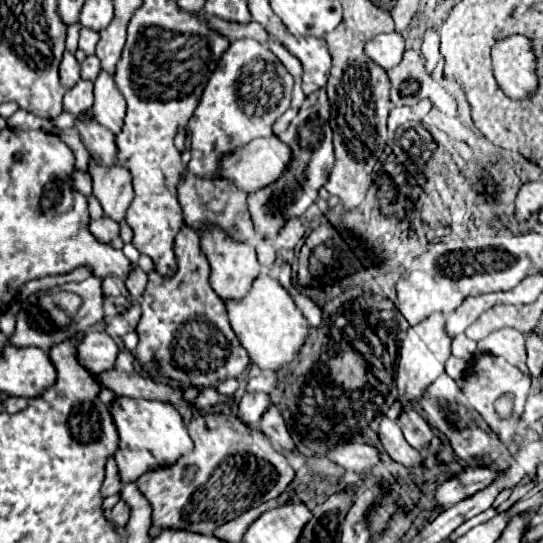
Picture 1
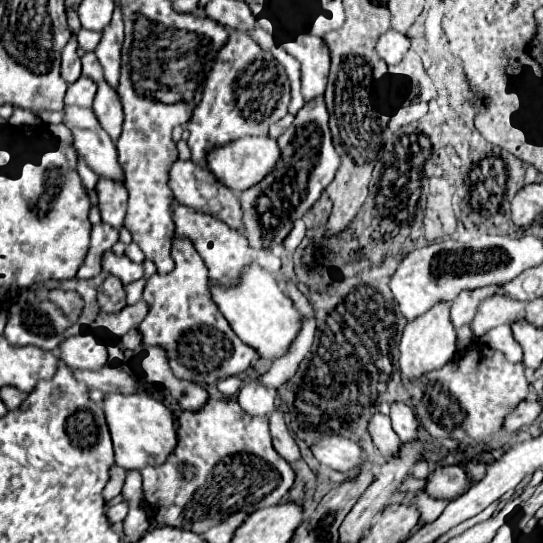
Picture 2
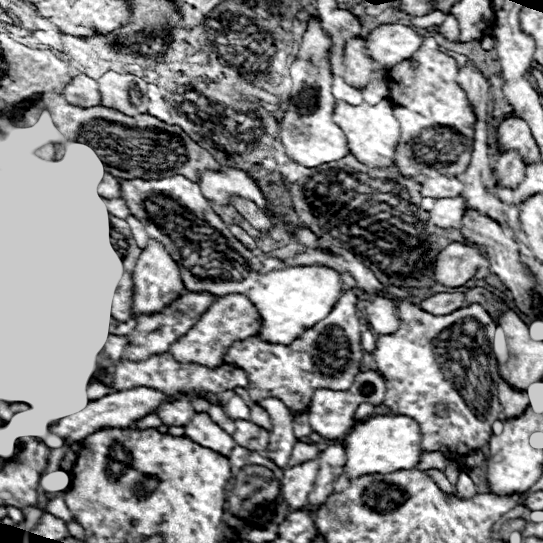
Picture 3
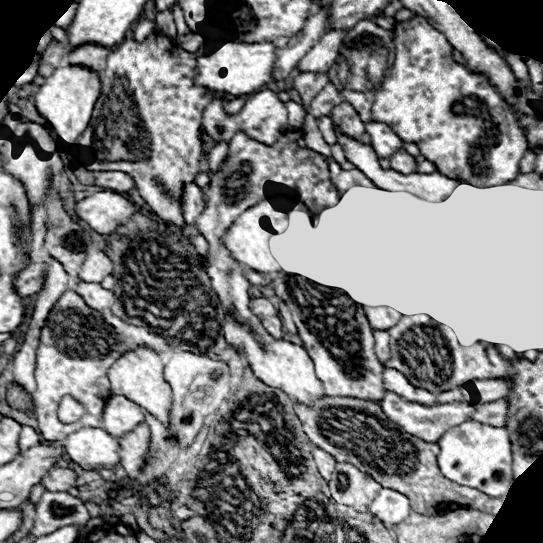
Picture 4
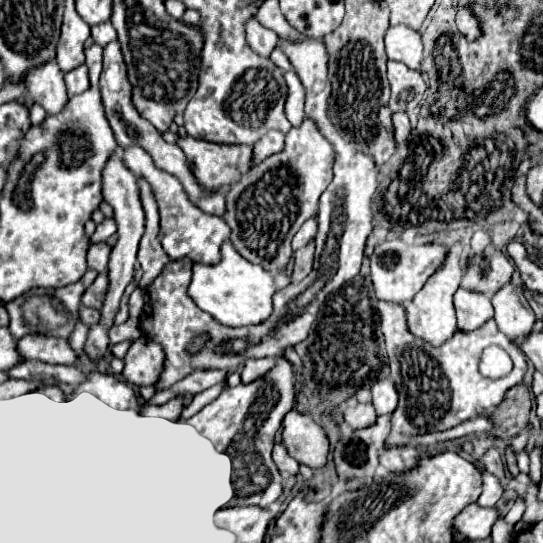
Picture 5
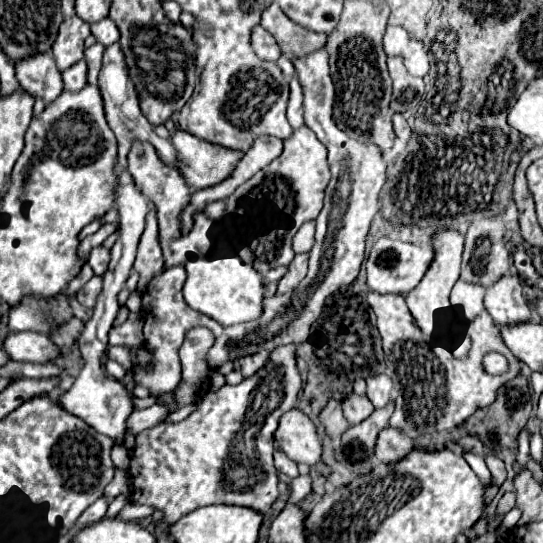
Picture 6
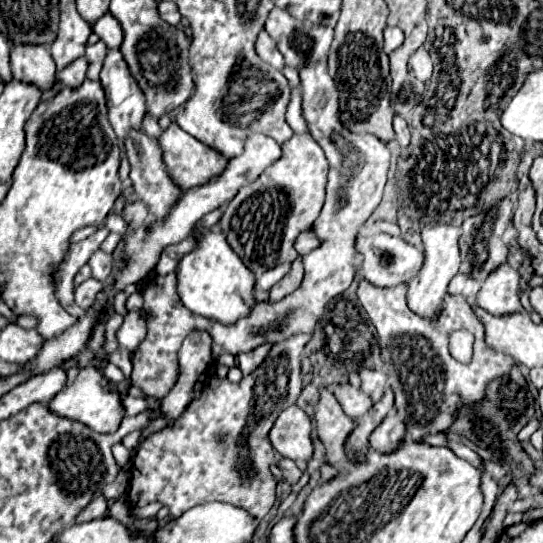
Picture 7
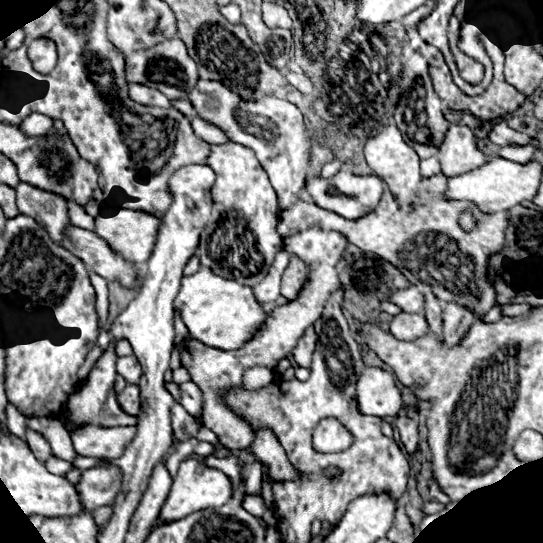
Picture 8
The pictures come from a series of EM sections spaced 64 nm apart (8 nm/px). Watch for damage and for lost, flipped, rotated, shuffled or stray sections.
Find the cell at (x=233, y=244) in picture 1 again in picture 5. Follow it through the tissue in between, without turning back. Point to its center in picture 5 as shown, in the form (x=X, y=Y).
(x=186, y=233)

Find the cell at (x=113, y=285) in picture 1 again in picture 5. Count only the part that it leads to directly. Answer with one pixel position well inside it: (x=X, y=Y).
(x=92, y=298)

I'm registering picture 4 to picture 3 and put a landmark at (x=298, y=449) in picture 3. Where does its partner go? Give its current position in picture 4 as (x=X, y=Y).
(x=304, y=96)

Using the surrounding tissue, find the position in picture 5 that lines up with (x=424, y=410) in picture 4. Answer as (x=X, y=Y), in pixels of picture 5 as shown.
(x=302, y=68)

